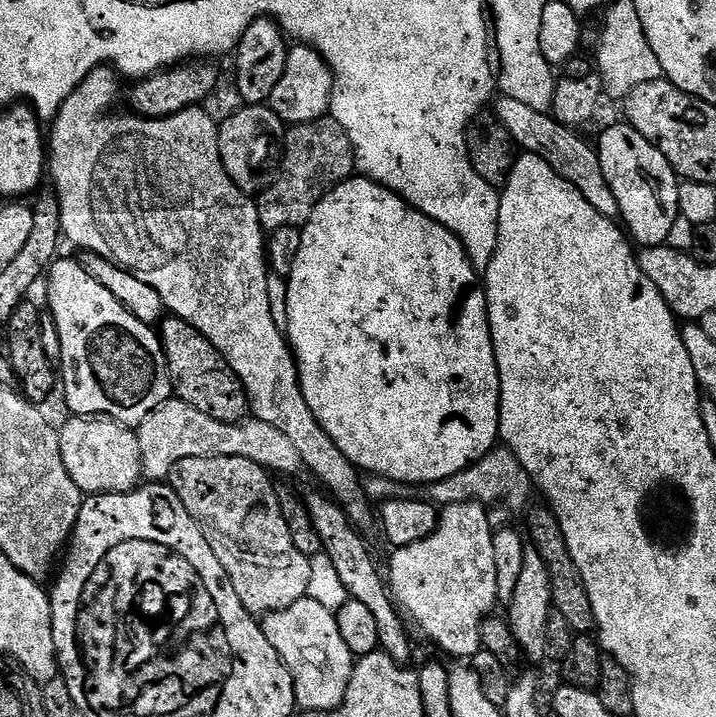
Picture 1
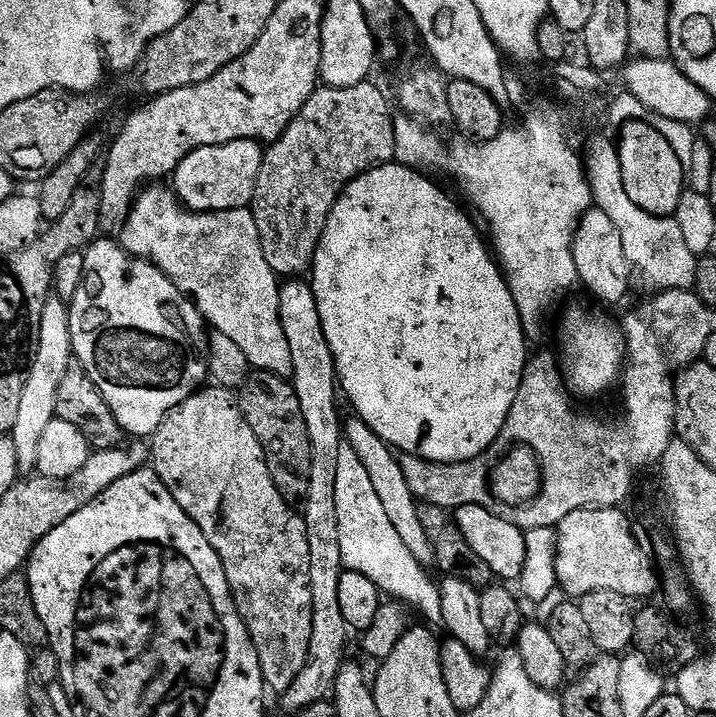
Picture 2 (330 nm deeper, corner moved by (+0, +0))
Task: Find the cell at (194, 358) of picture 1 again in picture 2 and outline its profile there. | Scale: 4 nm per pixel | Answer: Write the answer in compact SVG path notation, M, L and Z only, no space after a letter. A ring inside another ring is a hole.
M253 371L238 389L238 403L250 430L254 430L254 438L258 438L262 446L276 489L289 502L295 501L295 496L296 499L303 497L310 466L310 437L306 435L306 422L302 422L298 394L291 383L282 376Z

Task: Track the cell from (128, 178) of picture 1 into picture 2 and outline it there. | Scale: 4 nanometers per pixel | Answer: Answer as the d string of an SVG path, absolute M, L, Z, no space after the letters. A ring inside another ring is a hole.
M160 182L153 183L151 186L145 187L143 191L137 195L135 204L132 205L130 214L124 219L123 224L118 229L118 243L120 247L128 251L128 255L138 260L148 260L158 270L162 270L174 282L174 286L184 293L189 301L196 303L196 308L202 315L208 319L209 329L221 332L227 338L238 346L242 353L248 359L249 365L257 372L269 372L275 376L285 378L291 377L292 363L290 362L290 346L286 343L286 334L282 334L282 322L278 314L279 292L281 281L278 279L274 270L270 270L270 266L266 266L266 258L262 254L262 242L258 238L258 226L254 222L254 214L251 207L235 208L234 210L226 210L225 212L194 212L190 208L184 207L180 203L175 191L171 187L163 188L165 185Z

